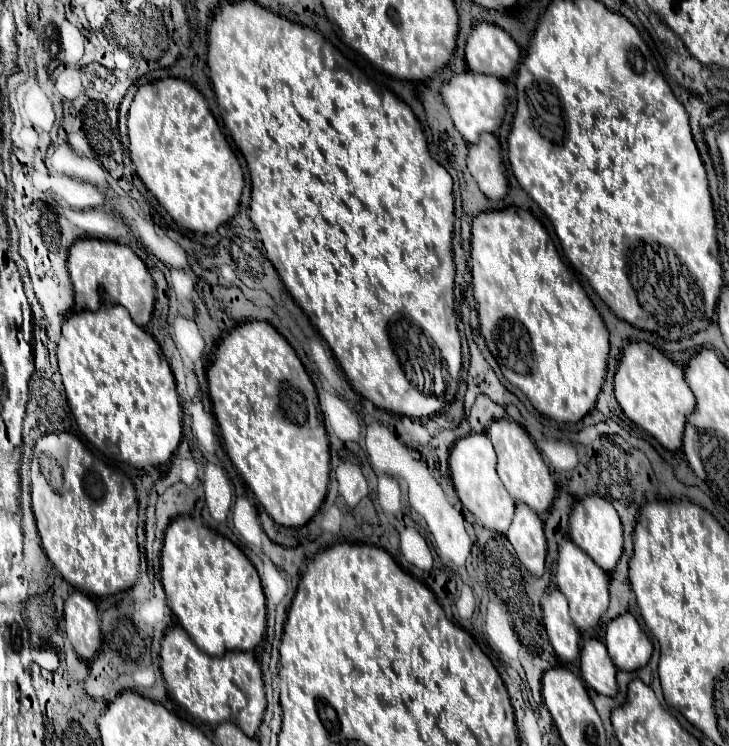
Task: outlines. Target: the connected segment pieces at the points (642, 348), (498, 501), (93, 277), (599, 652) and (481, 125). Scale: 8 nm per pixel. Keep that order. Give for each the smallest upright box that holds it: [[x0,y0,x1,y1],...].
[[614,342,696,452],[450,432,514,534],[68,238,156,326],[580,638,618,698],[442,70,508,144]]

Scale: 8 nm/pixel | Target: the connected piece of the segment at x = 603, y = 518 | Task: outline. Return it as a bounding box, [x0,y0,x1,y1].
[570,496,624,572]

